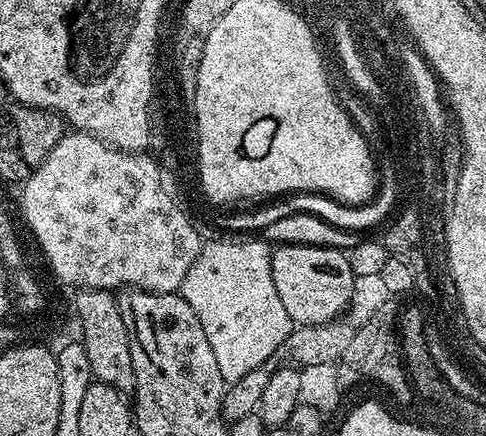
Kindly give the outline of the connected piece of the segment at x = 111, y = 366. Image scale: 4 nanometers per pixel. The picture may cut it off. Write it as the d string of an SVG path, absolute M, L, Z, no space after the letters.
M80 289L75 298L75 314L83 321L81 343L89 358L91 377L124 392L134 391L133 356L129 352L129 332L121 320L118 297L110 290Z

